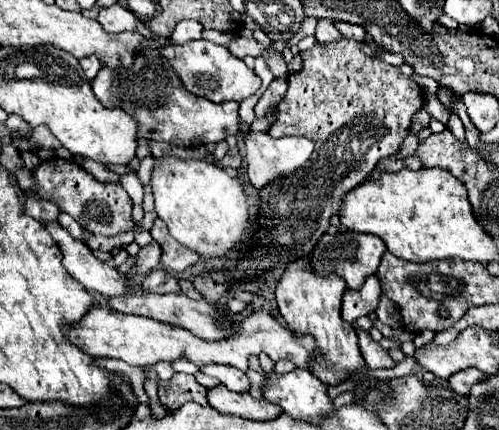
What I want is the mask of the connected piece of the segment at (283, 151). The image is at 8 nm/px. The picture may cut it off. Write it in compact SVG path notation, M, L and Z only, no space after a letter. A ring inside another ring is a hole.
M245 133L245 161L247 161L247 175L251 185L255 185L257 189L261 189L261 185L267 185L269 181L283 177L283 175L291 175L295 169L299 169L309 155L313 153L313 141L307 137L281 137L281 139L273 139L269 133Z

